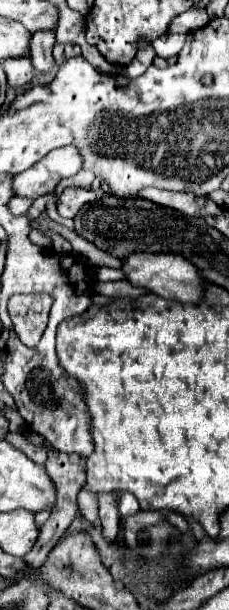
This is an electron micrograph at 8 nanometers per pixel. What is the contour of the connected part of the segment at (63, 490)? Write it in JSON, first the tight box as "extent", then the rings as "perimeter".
{"extent":[25,450,85,566],"perimeter":[[[49,450],[49,456],[47,456],[47,462],[45,462],[45,468],[47,468],[47,476],[51,478],[51,482],[55,484],[57,488],[57,498],[55,498],[55,506],[51,510],[51,516],[49,520],[41,526],[41,534],[37,538],[37,544],[33,546],[33,550],[25,556],[25,560],[31,564],[31,566],[41,566],[47,558],[47,554],[53,550],[53,546],[63,538],[65,530],[69,528],[73,516],[77,514],[77,492],[81,490],[81,486],[85,484],[85,470],[69,458],[69,454],[63,454],[63,452],[57,452],[57,450]]]}

